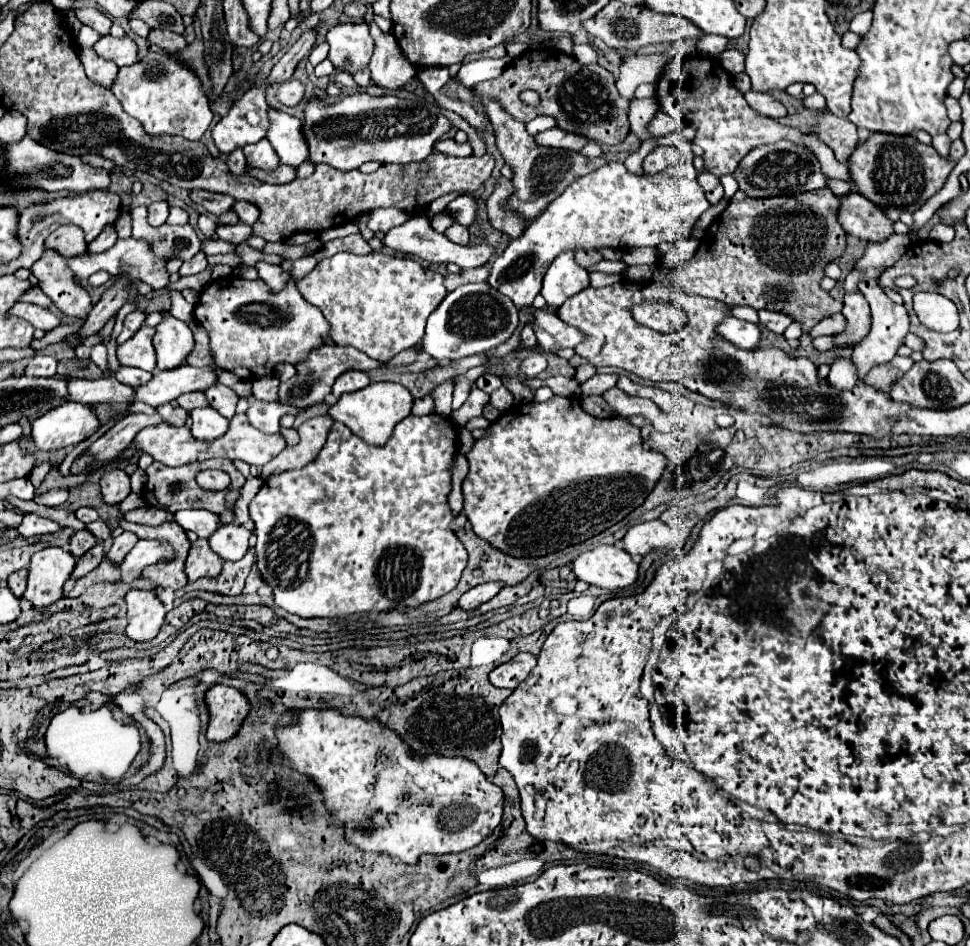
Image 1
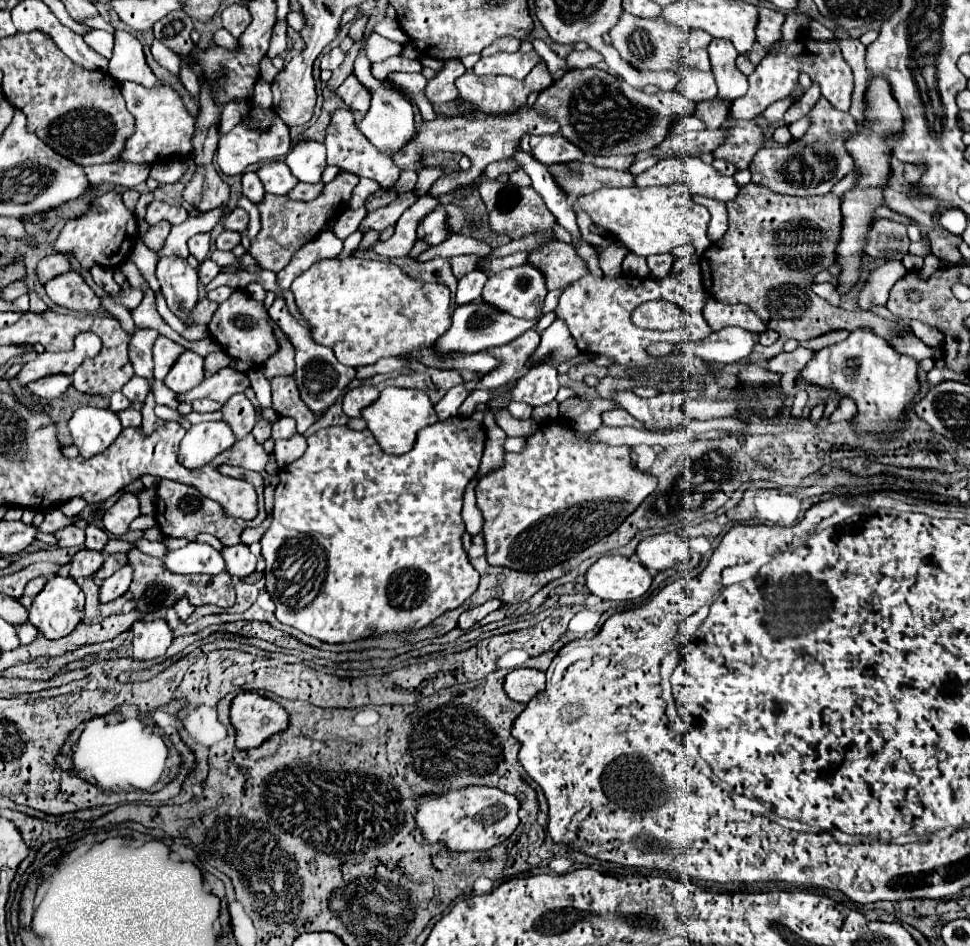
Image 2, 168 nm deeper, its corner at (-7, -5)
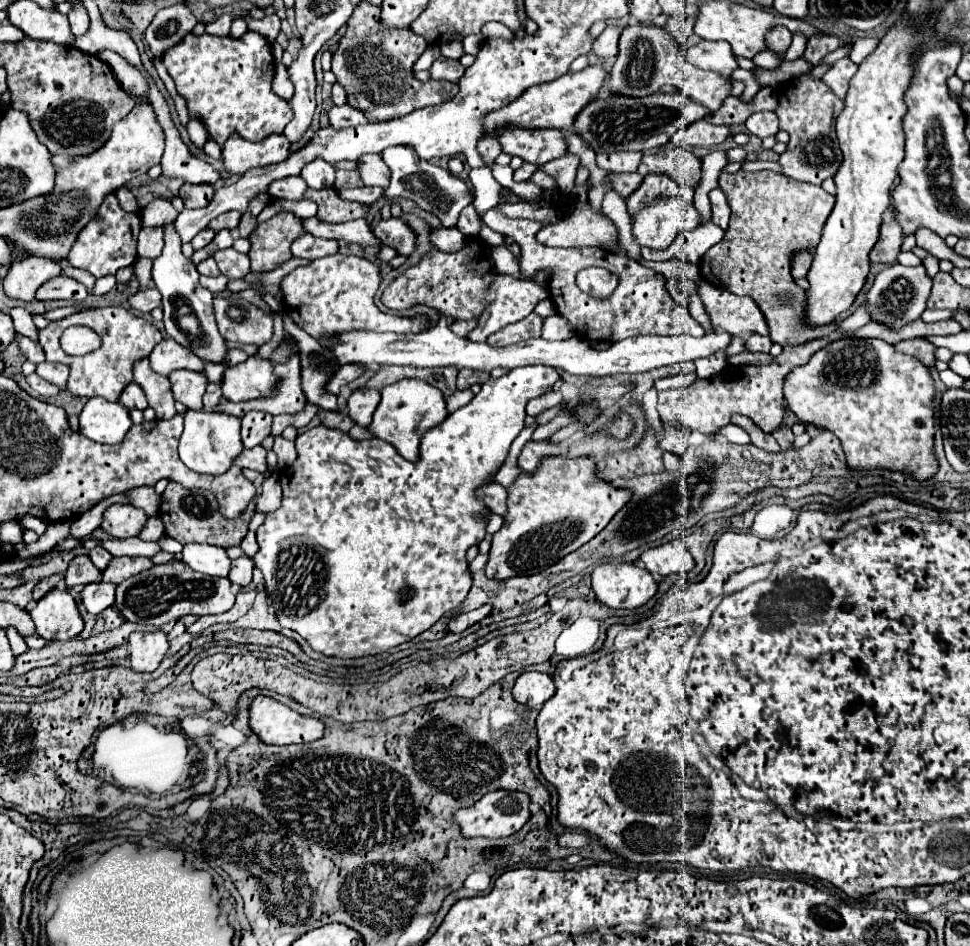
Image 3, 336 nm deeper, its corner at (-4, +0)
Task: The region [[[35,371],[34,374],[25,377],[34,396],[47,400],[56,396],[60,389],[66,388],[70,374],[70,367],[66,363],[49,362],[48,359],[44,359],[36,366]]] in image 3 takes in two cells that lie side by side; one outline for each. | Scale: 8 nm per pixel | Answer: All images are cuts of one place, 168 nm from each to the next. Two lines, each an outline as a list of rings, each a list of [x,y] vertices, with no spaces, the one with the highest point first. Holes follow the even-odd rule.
[[[44,359],[42,363],[36,366],[36,374],[52,384],[57,384],[61,388],[66,388],[68,377],[70,374],[70,367],[66,363],[49,362]]]
[[[36,373],[26,376],[25,380],[30,385],[34,396],[38,396],[38,398],[42,398],[42,400],[47,400],[56,396],[56,394],[60,392],[60,389],[62,389],[57,384],[52,384],[52,382],[40,378]]]

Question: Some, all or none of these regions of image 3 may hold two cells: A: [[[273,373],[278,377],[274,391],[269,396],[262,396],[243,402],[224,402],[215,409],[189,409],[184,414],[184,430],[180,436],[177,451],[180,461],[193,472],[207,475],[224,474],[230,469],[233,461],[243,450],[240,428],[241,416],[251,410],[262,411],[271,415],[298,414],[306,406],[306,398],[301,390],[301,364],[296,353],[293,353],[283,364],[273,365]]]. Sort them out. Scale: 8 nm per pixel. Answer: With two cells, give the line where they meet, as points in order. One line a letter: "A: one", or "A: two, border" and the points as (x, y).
A: two, border (214, 410), (227, 413), (240, 417)

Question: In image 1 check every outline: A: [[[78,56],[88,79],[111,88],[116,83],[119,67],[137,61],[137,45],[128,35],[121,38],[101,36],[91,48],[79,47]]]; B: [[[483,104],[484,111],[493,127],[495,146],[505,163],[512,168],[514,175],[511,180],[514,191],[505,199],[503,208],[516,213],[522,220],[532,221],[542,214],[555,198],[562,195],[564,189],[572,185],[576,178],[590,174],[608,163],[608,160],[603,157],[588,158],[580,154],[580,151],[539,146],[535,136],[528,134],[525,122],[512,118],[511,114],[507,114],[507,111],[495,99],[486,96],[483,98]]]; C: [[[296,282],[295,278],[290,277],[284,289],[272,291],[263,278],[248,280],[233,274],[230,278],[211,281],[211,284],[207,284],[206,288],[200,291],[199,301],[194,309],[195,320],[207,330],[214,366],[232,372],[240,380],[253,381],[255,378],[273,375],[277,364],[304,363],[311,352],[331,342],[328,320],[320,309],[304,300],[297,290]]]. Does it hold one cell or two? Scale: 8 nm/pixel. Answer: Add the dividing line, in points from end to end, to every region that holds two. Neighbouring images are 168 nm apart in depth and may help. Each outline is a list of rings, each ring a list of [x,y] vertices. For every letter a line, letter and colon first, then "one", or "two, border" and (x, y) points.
A: two, border (90, 49), (99, 57), (113, 61), (119, 66)
B: one
C: one

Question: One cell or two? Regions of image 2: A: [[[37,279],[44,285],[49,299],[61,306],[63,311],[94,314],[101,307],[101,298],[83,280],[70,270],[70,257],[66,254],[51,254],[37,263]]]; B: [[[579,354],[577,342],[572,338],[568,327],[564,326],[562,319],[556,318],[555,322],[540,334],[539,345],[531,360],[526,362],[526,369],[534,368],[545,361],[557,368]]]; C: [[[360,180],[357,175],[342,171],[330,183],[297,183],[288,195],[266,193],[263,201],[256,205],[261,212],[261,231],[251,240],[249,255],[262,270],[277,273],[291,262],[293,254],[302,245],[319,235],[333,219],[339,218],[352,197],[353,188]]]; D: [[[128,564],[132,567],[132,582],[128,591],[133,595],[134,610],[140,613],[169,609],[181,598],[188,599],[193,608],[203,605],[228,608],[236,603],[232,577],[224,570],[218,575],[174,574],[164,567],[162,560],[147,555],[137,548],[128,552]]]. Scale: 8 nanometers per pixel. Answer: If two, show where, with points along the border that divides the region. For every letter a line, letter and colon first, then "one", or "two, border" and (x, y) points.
A: two, border (70, 270), (51, 278), (44, 286)
B: one
C: two, border (324, 184), (320, 193), (310, 200), (294, 199), (287, 195)
D: one

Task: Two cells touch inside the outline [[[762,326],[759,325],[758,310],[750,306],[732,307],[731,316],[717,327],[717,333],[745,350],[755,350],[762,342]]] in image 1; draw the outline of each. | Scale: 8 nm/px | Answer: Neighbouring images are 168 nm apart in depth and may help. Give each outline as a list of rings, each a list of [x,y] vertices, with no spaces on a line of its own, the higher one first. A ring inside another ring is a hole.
[[[734,306],[732,307],[731,315],[740,320],[759,324],[758,310],[751,308],[750,306]]]
[[[726,317],[717,327],[717,333],[732,342],[732,345],[745,350],[755,350],[762,342],[762,326],[735,318]]]

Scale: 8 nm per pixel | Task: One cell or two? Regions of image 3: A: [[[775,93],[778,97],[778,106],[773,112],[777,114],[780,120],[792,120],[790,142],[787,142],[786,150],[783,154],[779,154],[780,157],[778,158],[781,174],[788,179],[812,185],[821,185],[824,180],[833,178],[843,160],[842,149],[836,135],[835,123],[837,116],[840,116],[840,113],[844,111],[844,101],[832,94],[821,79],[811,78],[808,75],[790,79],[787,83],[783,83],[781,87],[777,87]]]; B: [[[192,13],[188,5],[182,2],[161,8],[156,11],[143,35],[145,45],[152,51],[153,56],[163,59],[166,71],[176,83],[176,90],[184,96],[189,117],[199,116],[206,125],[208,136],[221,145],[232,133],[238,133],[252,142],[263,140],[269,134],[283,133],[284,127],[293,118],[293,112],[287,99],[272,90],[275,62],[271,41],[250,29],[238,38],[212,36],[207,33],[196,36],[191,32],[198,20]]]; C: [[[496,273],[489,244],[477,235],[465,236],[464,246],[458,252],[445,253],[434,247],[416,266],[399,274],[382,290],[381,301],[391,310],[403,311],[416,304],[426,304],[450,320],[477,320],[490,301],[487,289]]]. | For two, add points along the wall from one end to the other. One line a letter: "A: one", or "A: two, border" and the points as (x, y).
A: one
B: two, border (190, 33), (169, 48), (161, 57)
C: one

